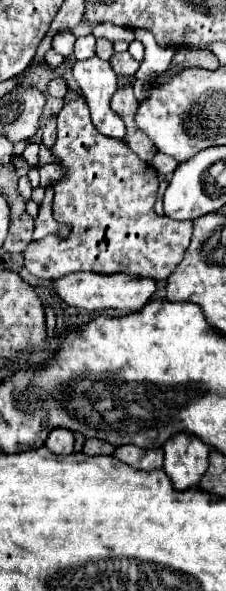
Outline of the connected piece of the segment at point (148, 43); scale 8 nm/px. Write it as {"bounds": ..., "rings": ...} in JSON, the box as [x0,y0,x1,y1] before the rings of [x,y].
{"bounds":[132,29,176,81],"rings":[[[132,29],[136,39],[140,39],[146,47],[146,55],[144,55],[144,61],[140,63],[140,69],[136,73],[138,79],[146,79],[146,81],[152,81],[156,79],[158,75],[162,75],[166,71],[166,67],[170,65],[172,61],[172,55],[176,51],[174,45],[170,47],[160,47],[156,41],[154,41],[154,35],[148,31],[148,29]]]}

